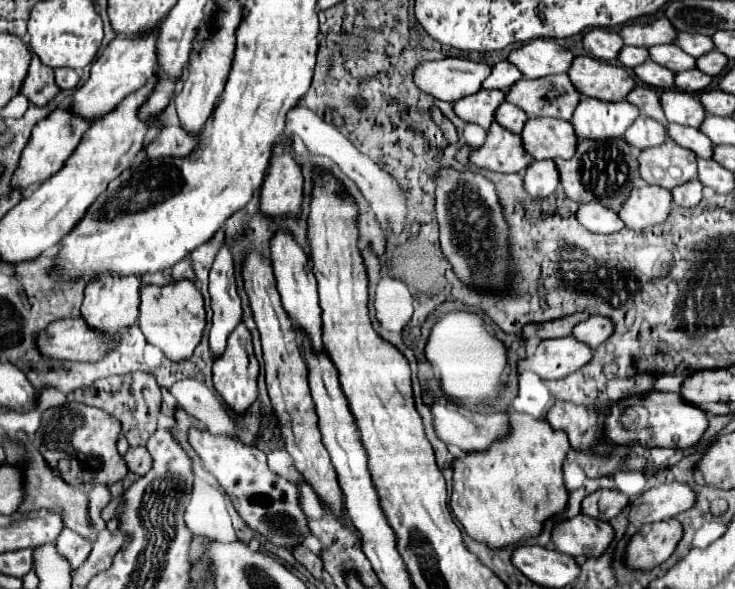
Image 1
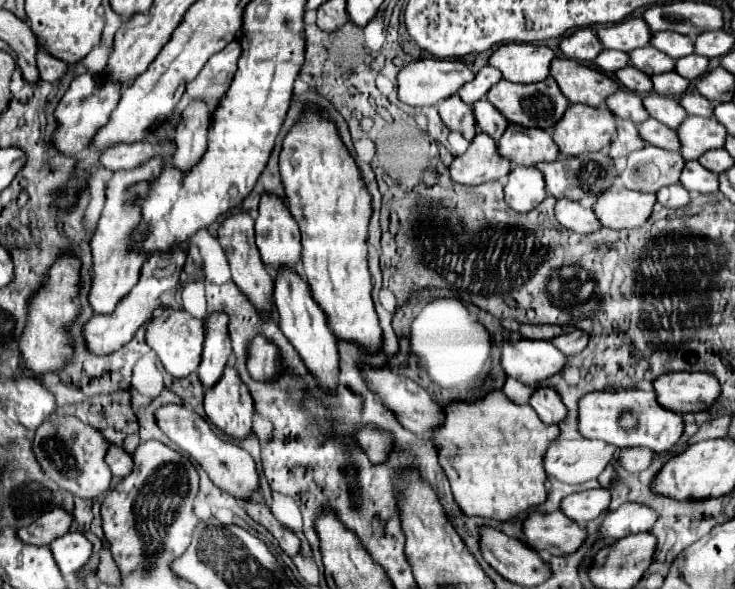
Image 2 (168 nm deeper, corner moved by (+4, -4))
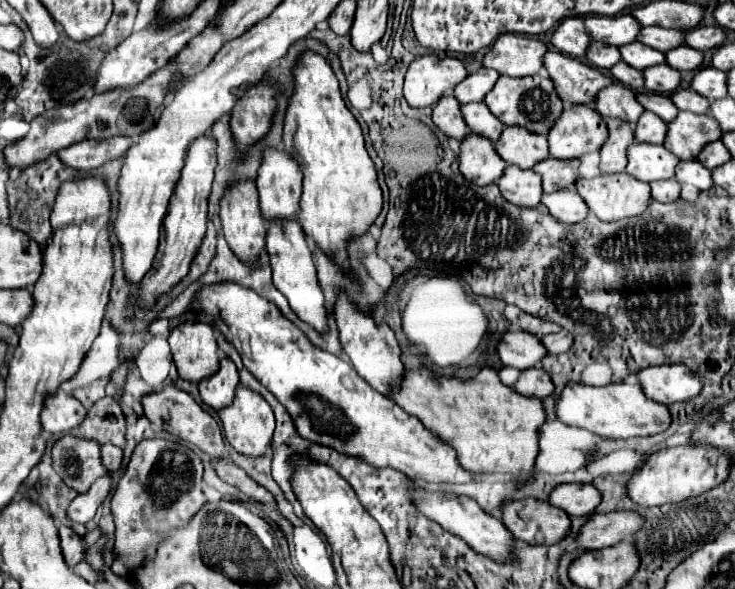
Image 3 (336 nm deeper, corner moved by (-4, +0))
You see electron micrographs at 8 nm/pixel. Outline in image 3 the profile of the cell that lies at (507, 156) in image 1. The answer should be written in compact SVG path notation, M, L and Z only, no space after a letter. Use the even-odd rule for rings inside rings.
M470 133L462 141L460 149L460 173L474 185L496 183L508 163L496 153L494 143L488 137Z

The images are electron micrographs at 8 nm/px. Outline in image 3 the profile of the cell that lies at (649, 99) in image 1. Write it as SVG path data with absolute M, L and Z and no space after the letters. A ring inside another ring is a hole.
M612 83L600 91L596 97L596 109L602 117L622 117L622 121L630 121L630 125L636 125L638 117L644 113L642 105L638 105L636 93L622 83Z

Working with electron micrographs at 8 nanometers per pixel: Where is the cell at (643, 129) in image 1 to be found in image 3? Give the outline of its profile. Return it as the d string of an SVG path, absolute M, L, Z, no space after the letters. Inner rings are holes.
M606 119L610 137L606 145L600 149L602 161L600 161L600 171L602 173L622 173L622 169L628 163L628 147L636 141L634 139L634 129L622 121L622 119Z

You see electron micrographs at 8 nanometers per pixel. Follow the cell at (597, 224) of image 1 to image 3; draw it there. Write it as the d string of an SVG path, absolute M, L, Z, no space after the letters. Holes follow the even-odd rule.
M562 189L542 197L542 203L550 209L550 213L564 223L578 223L588 215L588 207L578 197L576 189Z

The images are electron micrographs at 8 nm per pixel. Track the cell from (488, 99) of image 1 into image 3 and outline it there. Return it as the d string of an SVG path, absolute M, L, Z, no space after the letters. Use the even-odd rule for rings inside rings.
M444 95L442 101L438 101L438 105L434 105L432 119L440 131L444 131L446 135L450 135L454 139L464 139L472 133L470 127L464 123L464 117L460 113L460 103L454 95Z

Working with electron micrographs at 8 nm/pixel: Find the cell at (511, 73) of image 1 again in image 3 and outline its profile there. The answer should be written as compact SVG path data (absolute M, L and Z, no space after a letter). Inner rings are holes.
M480 69L472 75L466 77L466 81L462 81L458 85L458 89L454 91L454 95L458 97L460 103L474 103L474 101L482 101L486 97L486 93L494 87L494 83L498 81L498 73L494 69Z

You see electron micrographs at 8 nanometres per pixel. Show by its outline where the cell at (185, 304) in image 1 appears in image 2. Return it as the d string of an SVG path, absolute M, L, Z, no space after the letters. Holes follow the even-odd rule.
M164 307L152 317L146 325L146 343L156 351L160 363L174 379L184 379L194 373L202 359L202 343L204 343L204 321L192 317L184 309Z

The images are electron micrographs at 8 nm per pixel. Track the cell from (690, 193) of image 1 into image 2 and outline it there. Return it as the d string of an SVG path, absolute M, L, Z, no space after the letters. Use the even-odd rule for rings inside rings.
M670 185L666 189L658 189L656 201L668 209L680 209L688 205L690 199L688 199L688 191L682 185Z

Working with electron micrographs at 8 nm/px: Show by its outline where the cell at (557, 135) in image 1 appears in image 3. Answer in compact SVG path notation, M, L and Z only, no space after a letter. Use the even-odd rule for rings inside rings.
M506 127L502 137L496 141L496 151L508 161L508 165L520 169L532 169L538 161L550 157L548 137L530 133L522 127Z

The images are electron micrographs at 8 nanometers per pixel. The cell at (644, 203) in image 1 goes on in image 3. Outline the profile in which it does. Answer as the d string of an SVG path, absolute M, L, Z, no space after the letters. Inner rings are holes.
M614 173L614 175L600 175L594 179L578 179L576 189L580 197L586 201L588 209L602 221L620 221L628 217L642 215L650 205L650 185L642 183L628 173Z

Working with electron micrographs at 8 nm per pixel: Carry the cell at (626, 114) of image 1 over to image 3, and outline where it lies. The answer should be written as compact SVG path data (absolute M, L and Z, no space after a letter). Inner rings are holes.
M566 105L558 125L548 133L550 157L580 159L586 153L600 151L606 137L606 121L596 109L590 105Z

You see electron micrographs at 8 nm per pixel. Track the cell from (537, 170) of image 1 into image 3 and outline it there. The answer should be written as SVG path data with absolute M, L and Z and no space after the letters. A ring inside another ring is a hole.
M506 167L498 181L502 197L518 207L538 207L542 201L542 179L532 169Z

